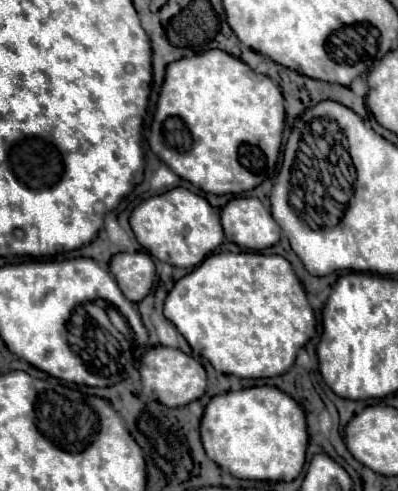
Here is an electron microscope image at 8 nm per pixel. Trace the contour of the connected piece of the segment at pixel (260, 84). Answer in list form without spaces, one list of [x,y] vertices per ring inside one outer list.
[[[207,50],[167,66],[159,92],[157,112],[151,122],[151,150],[183,180],[209,194],[241,194],[259,186],[277,166],[285,126],[285,106],[279,86],[253,72],[245,62],[223,50]]]

